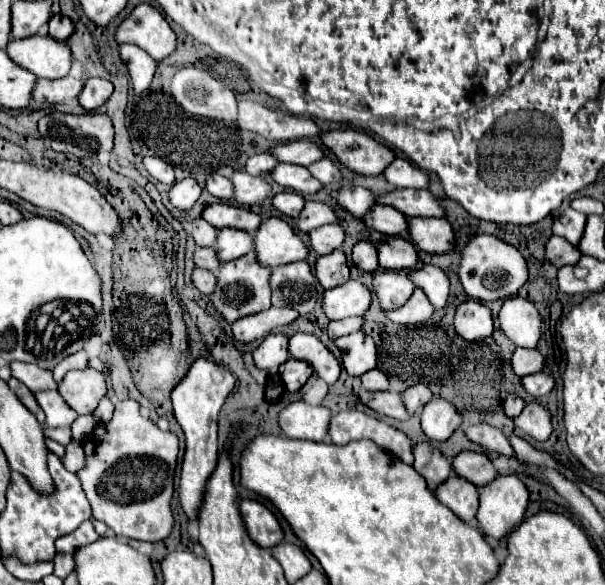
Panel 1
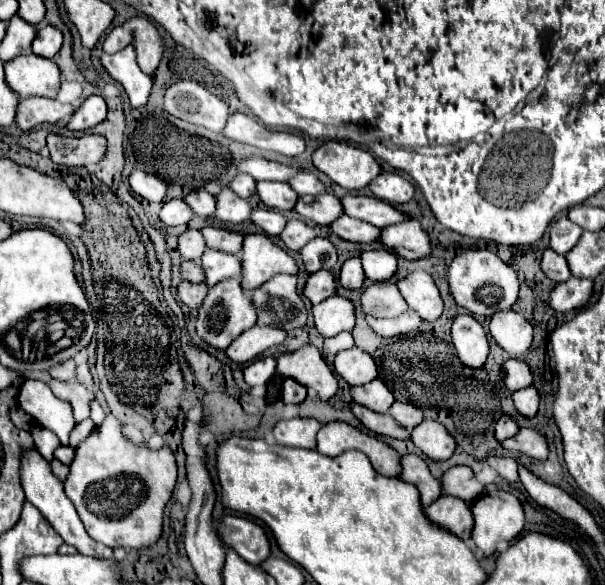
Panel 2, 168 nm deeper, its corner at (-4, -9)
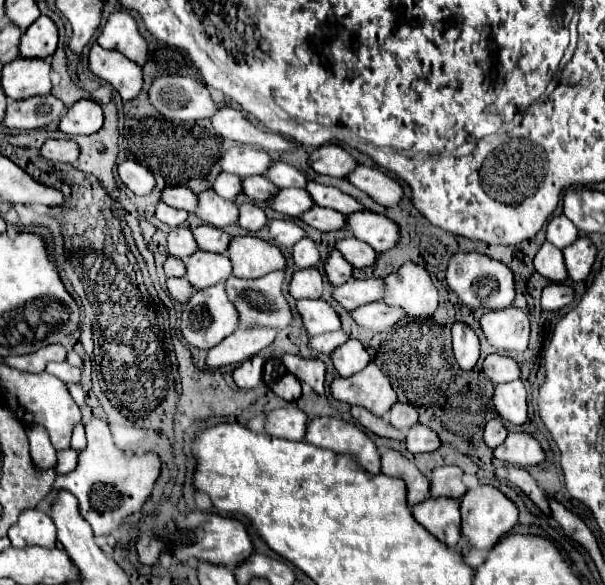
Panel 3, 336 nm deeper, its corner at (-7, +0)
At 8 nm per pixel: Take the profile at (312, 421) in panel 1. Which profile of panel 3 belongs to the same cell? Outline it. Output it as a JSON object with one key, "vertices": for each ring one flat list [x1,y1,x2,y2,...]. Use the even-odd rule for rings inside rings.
{"vertices":[[281,407,267,415,265,433,289,441,303,441,307,429,307,415,297,407]]}

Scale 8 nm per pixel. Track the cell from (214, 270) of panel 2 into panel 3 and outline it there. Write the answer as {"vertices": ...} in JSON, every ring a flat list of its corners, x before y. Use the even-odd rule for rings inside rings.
{"vertices":[[195,251,185,259,185,279,193,285,193,289,205,289,215,283,223,283,231,275,231,261,221,253,205,253]]}

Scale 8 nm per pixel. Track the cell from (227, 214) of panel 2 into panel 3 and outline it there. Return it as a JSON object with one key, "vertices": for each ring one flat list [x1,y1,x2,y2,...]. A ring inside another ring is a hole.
{"vertices":[[213,189,199,193,197,199,199,199,199,207,193,211,193,215,203,223,223,229,225,225,233,225,237,221,239,215,237,205,233,201,221,199,219,195,215,195]]}

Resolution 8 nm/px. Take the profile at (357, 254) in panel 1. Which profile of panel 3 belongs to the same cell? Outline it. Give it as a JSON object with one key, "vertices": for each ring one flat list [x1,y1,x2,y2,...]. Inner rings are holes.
{"vertices":[[331,251,329,257,325,259,325,275,329,279,331,285,343,285,345,281,351,279,353,267,343,259,343,255,339,251]]}

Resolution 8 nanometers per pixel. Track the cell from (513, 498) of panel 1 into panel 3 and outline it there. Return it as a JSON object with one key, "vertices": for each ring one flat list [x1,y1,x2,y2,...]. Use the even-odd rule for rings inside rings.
{"vertices":[[479,485,477,489,467,491,459,501,459,511,461,511,461,535,467,537,469,545,483,551,495,547,497,541,515,527,519,517,515,503,511,503,499,489,491,485]]}

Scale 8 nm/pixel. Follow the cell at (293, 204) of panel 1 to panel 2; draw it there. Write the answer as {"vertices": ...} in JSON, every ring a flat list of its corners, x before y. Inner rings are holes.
{"vertices":[[256,208,252,212,250,220,256,226,260,226,262,232,268,234,268,236,278,236,286,228,286,224,288,224,286,216,282,216,278,210,260,210,260,208]]}

